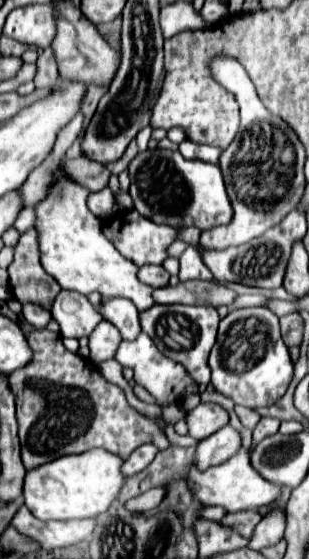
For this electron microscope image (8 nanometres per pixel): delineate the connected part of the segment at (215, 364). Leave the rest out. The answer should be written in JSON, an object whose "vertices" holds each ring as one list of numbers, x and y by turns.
{"vertices":[[267,307,233,309,221,319,217,343,209,355,209,367,213,371,211,385,215,391,231,397,235,405,251,409,273,405,285,395,293,377,289,349,279,333,279,317]]}

